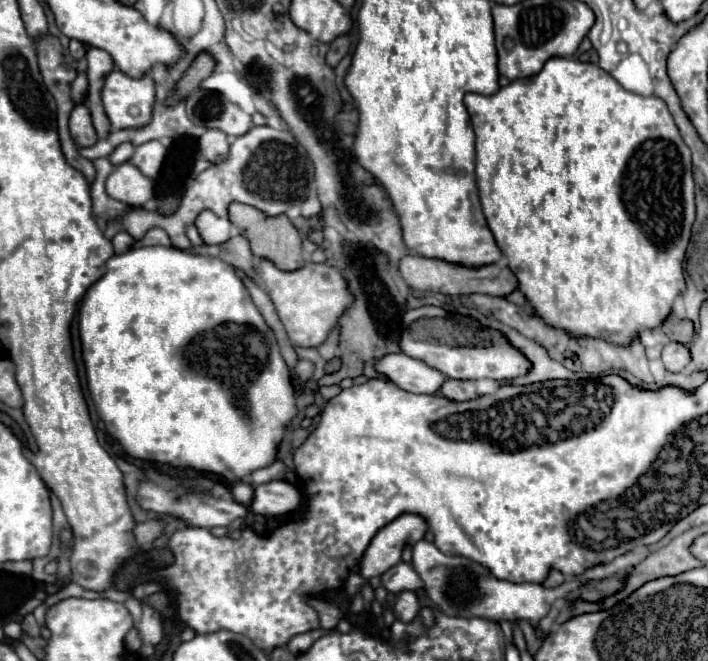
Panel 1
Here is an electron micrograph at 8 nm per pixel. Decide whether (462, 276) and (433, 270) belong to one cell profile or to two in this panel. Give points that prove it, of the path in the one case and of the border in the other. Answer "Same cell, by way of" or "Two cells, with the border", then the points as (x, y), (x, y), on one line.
Same cell, by way of (447, 278)

